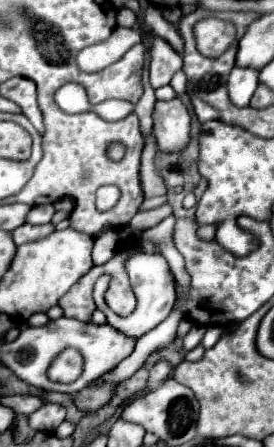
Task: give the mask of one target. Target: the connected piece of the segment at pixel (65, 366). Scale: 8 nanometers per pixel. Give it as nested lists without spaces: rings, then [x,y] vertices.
[[[66,349],[64,353],[60,353],[58,361],[54,361],[48,371],[50,379],[62,383],[74,381],[80,373],[82,373],[82,357],[74,349]]]

